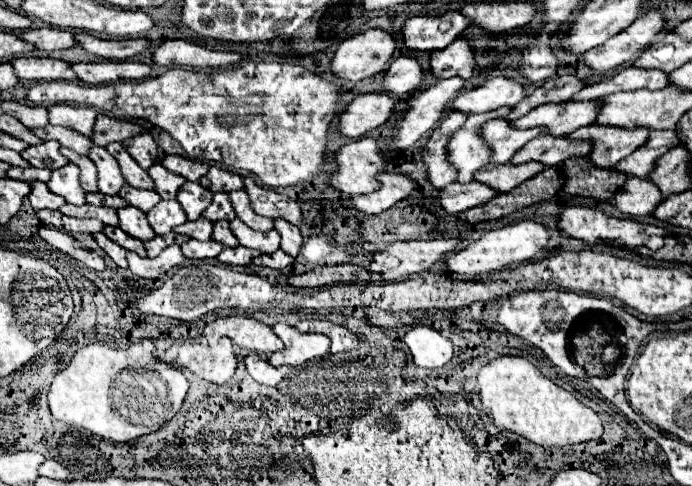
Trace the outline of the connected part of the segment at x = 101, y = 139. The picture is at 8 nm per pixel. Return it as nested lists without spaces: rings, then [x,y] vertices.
[[[98,114],[90,140],[96,146],[106,146],[110,142],[122,142],[128,136],[136,136],[140,132],[146,132],[146,128],[142,128],[142,126],[138,126],[134,122],[116,120],[116,118],[110,118],[106,114]]]

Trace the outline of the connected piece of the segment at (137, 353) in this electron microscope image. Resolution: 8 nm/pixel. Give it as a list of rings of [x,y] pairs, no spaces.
[[[140,340],[138,344],[132,344],[126,350],[110,348],[98,342],[76,350],[64,370],[60,370],[50,384],[48,406],[52,416],[70,426],[86,428],[92,434],[112,442],[130,442],[138,436],[148,434],[148,428],[140,428],[140,424],[128,424],[128,420],[124,420],[124,416],[120,416],[120,412],[112,408],[112,380],[116,380],[116,376],[120,376],[124,368],[152,366],[152,348],[154,346],[150,340]]]

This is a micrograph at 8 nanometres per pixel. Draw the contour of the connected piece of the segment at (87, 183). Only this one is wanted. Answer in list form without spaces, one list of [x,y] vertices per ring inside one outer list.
[[[60,148],[62,156],[66,156],[70,162],[74,162],[78,168],[80,168],[80,182],[82,182],[82,188],[86,192],[96,192],[98,190],[98,170],[94,166],[94,162],[88,158],[88,156],[80,156],[68,148]]]

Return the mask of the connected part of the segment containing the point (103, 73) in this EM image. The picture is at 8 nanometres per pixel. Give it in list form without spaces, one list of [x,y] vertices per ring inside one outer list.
[[[94,62],[94,64],[72,64],[78,80],[86,84],[112,84],[124,80],[142,80],[150,74],[150,66],[142,62]]]

